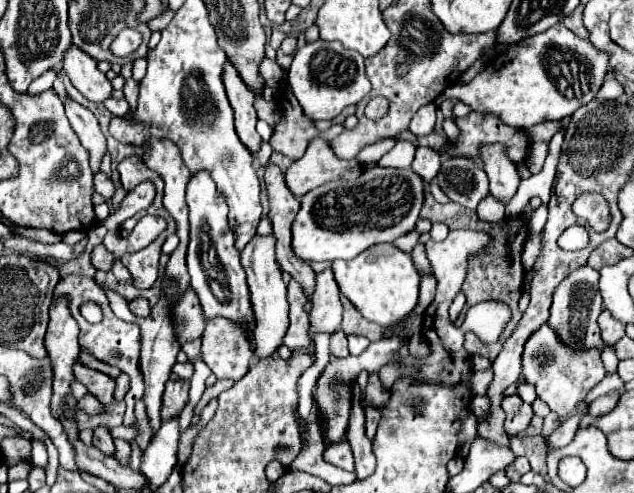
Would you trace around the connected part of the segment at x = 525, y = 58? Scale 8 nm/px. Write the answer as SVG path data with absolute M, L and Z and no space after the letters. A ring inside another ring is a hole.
M556 23L548 31L528 37L518 43L518 47L500 53L494 61L491 61L480 75L476 75L468 85L452 85L442 95L439 95L434 103L439 108L446 99L460 99L468 103L476 113L494 113L504 125L516 127L516 129L528 129L542 121L552 119L564 119L572 115L578 107L590 103L600 89L604 81L604 73L608 73L608 57L604 53L592 49L590 41L584 41L576 37L568 27L562 23Z

